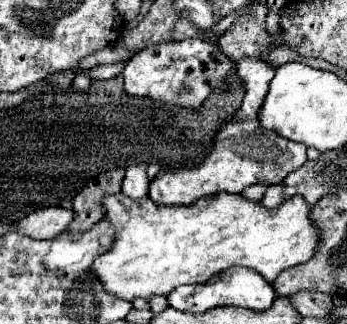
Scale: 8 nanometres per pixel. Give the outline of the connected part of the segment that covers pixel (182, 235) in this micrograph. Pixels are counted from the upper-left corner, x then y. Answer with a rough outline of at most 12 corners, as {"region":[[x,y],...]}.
{"region":[[302,197],[190,207],[102,199],[90,271],[126,301],[238,265],[272,283],[312,259]]}

